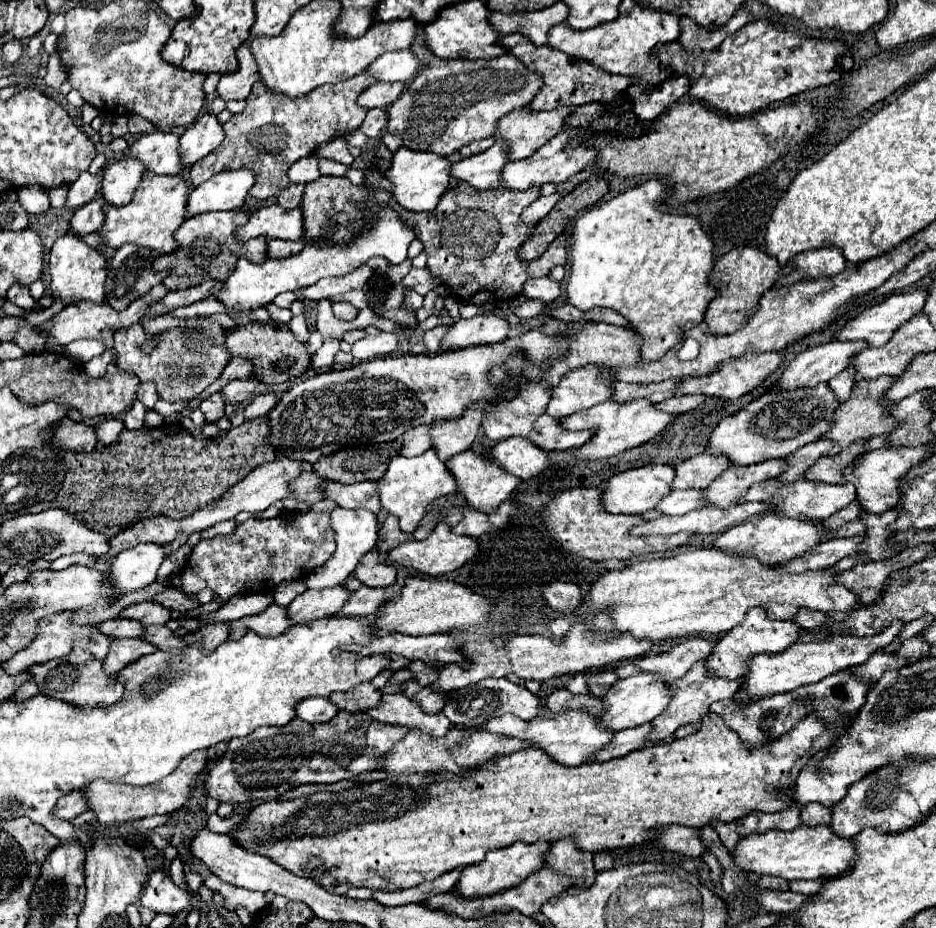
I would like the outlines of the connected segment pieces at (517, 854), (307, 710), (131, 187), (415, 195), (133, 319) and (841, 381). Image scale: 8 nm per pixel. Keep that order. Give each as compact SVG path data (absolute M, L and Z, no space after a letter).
M514 843L510 847L504 849L494 849L488 851L486 859L478 865L470 865L466 869L462 869L458 883L450 889L450 893L454 895L462 895L462 897L486 897L486 895L496 895L500 891L506 891L510 887L518 887L518 883L522 883L522 879L526 879L526 875L538 871L544 863L544 853L550 849L548 843Z
M306 697L296 707L296 717L308 723L326 723L336 713L338 709L328 699L322 699L322 697Z
M122 159L108 165L102 171L102 197L110 205L126 205L132 201L132 195L144 175L142 163L136 159Z
M398 149L392 157L392 163L384 177L394 185L392 197L400 203L400 207L408 211L434 211L440 197L450 185L450 161L440 155L432 153L420 153L410 149Z
M158 285L154 287L148 295L144 295L142 299L136 299L134 303L130 303L130 307L126 311L114 311L108 303L102 303L102 305L96 305L96 303L74 303L74 305L66 305L58 315L54 315L48 323L54 323L54 327L50 327L50 339L48 341L56 341L58 345L68 345L76 339L100 339L108 351L112 351L114 358L112 363L117 362L117 353L114 349L114 333L118 329L128 329L130 325L138 323L144 315L144 311L148 309L148 305L152 301L158 301L162 299L164 295L168 293L168 289L164 285Z
M846 367L842 373L838 373L838 377L828 381L828 387L836 395L836 399L842 403L842 401L846 401L850 397L852 383L854 383L854 369Z

